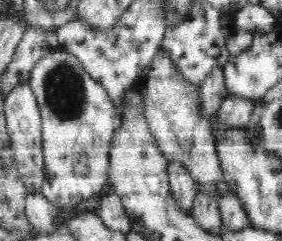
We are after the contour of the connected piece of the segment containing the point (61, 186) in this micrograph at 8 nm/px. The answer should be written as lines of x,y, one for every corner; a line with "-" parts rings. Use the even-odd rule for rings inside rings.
56,47
52,53
36,61
34,69
30,71
28,84
36,96
42,116
45,180
41,194
55,206
55,209
65,210
90,200
99,194
109,181
109,151
117,121
115,105
104,86
92,79
74,55
62,47

